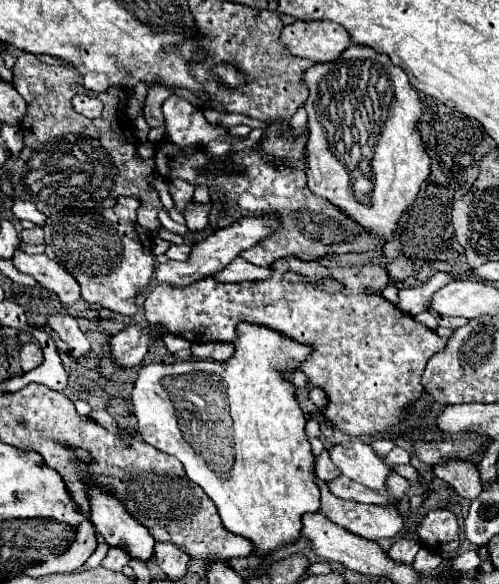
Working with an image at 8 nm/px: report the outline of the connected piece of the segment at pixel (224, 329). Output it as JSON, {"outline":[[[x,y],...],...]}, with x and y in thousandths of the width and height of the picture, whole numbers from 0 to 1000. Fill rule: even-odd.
{"outline":[[[563,442],[547,449],[547,473],[523,483],[475,483],[451,486],[415,473],[383,490],[371,493],[343,493],[343,490],[315,490],[295,503],[291,514],[291,545],[299,555],[323,558],[327,568],[367,575],[383,582],[383,572],[399,586],[467,586],[471,582],[471,558],[475,551],[507,551],[543,558],[579,572],[587,582],[623,589],[631,599],[627,606],[603,623],[603,634],[619,644],[619,664],[639,661],[659,678],[659,695],[647,712],[683,740],[691,743],[735,743],[739,736],[760,740],[768,729],[796,726],[812,695],[832,685],[844,671],[844,640],[852,634],[856,616],[892,596],[896,579],[876,575],[856,558],[832,551],[820,538],[804,534],[796,524],[776,517],[768,507],[752,507],[743,500],[768,497],[776,490],[776,466],[756,452],[739,455],[707,455],[707,459],[647,459],[635,449],[607,449],[595,442]],[[587,462],[615,473],[615,483],[635,483],[643,476],[675,476],[691,486],[691,497],[675,503],[655,503],[623,486],[583,486],[571,483],[563,473],[567,466]]]}

